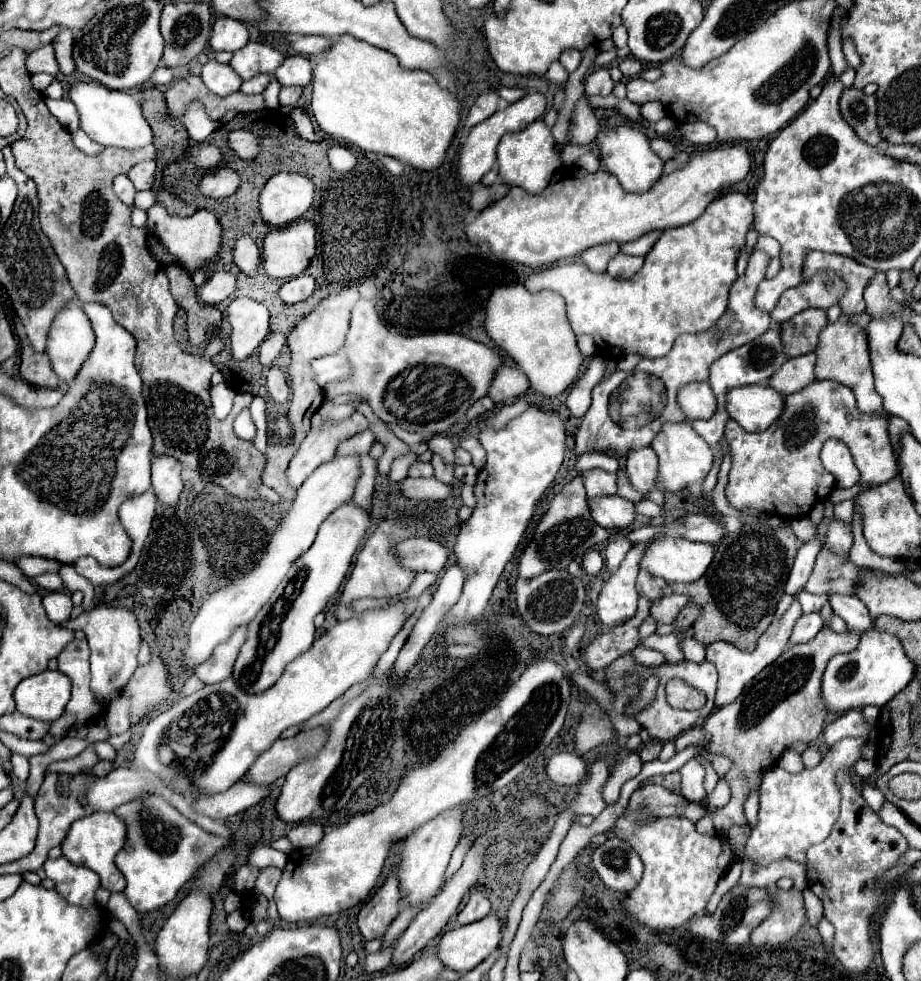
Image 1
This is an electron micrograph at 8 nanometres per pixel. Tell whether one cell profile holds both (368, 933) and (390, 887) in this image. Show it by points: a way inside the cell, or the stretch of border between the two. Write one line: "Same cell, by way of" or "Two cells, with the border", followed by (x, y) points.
Same cell, by way of (376, 910)

